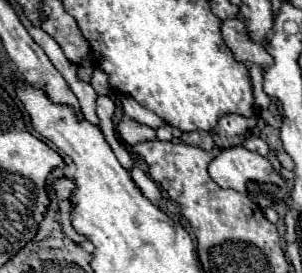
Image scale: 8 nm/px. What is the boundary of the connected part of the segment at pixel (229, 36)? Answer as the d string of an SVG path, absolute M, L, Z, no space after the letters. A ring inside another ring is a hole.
M235 17L235 19L221 21L221 33L223 33L223 41L231 49L235 61L247 63L247 65L255 63L261 69L271 65L271 55L265 51L265 43L253 43L247 37L247 31L245 31L245 25L241 19Z

